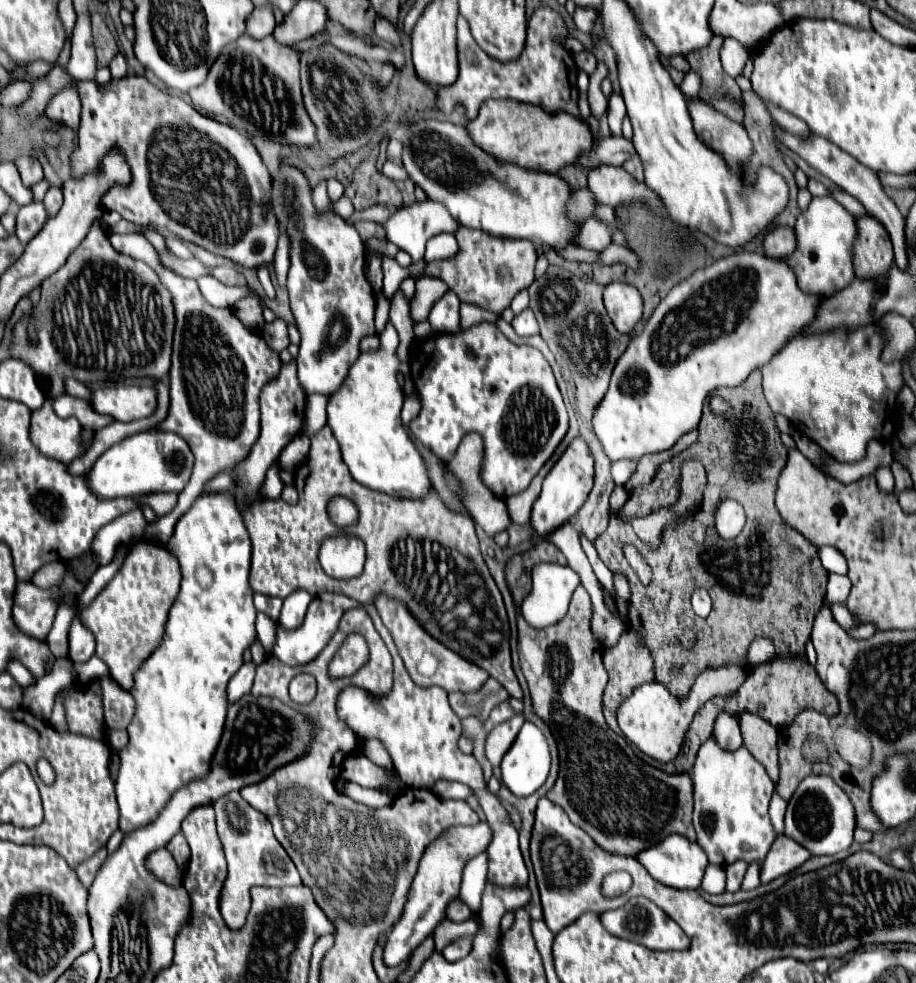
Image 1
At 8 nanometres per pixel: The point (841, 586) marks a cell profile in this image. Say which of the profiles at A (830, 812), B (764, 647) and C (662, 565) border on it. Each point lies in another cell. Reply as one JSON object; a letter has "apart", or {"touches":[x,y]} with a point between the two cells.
{"A":"apart","B":"apart","C":{"touches":[826,589]}}

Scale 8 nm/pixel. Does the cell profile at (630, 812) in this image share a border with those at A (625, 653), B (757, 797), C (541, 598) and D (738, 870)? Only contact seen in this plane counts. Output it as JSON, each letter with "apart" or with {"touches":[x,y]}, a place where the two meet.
{"A":{"touches":[602,702]},"B":{"touches":[692,807]},"C":{"touches":[562,616]},"D":"apart"}

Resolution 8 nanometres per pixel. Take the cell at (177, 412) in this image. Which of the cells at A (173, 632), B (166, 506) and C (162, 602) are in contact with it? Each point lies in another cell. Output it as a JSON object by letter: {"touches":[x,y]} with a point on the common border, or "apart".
{"A":{"touches":[180,516]},"B":{"touches":[171,509]},"C":{"touches":[153,542]}}

